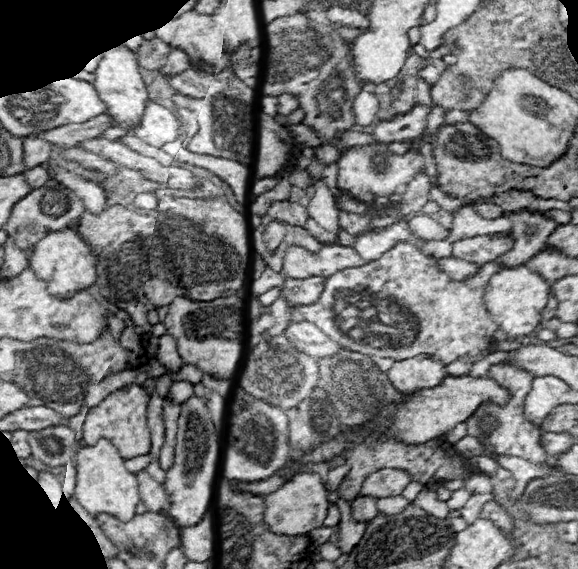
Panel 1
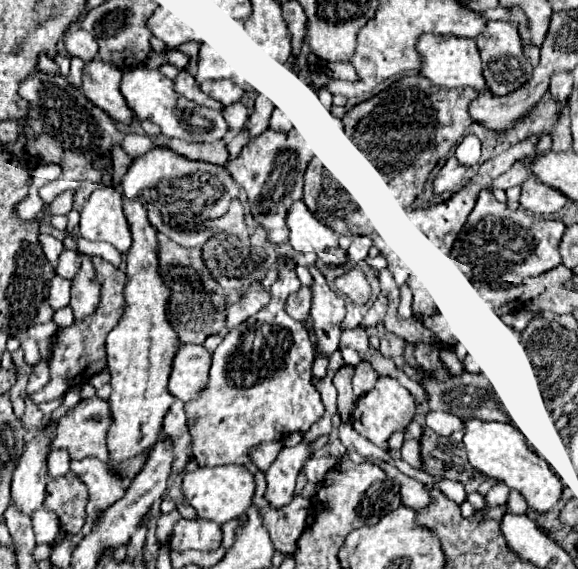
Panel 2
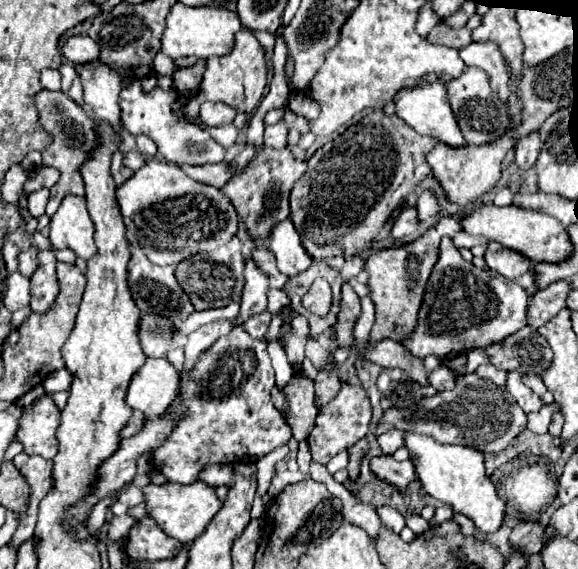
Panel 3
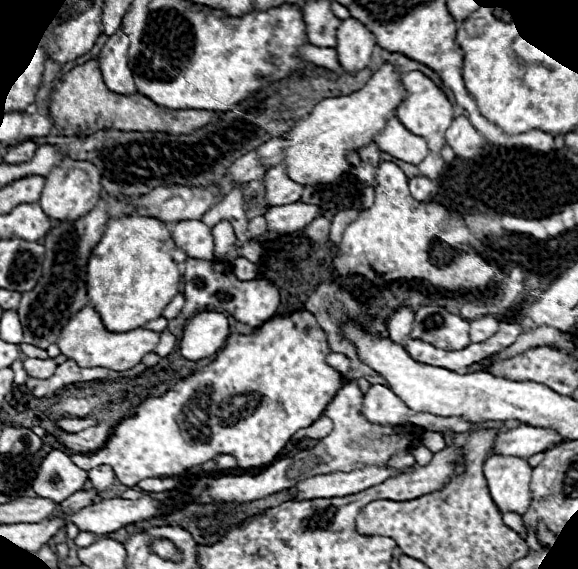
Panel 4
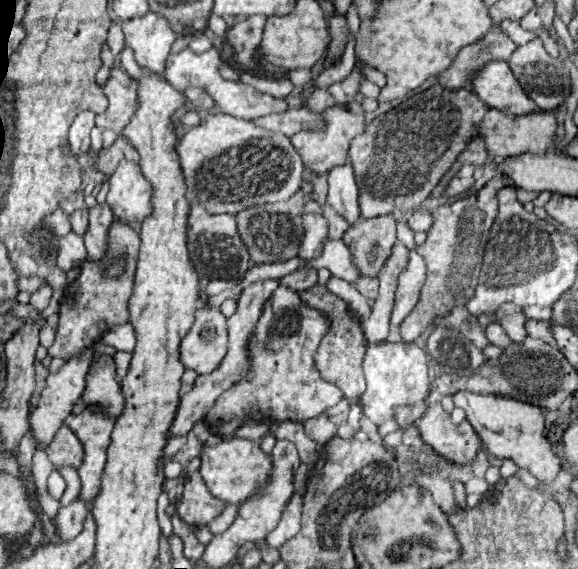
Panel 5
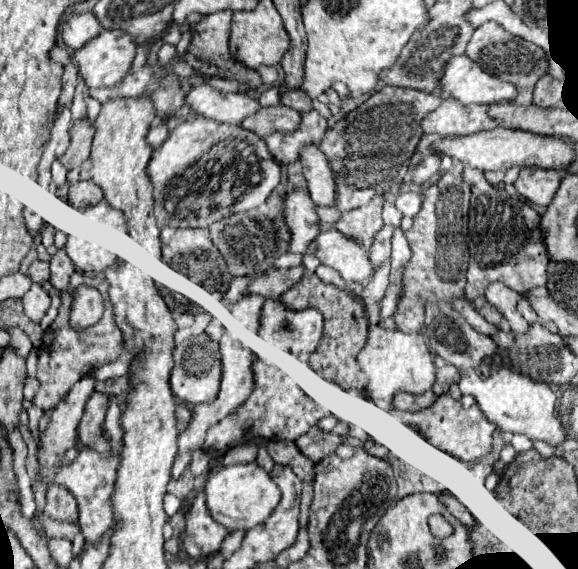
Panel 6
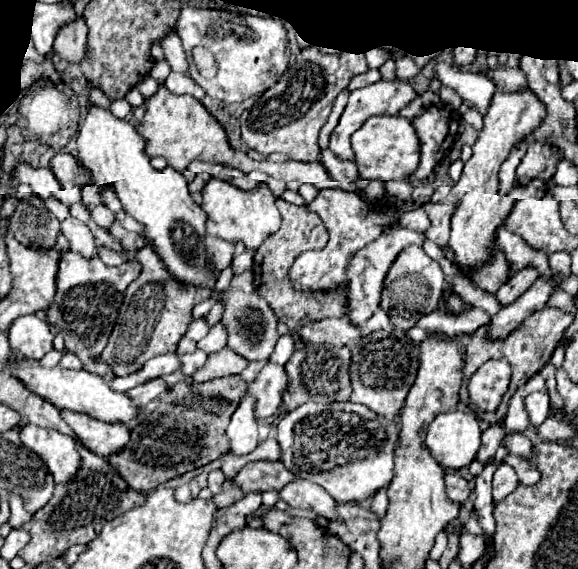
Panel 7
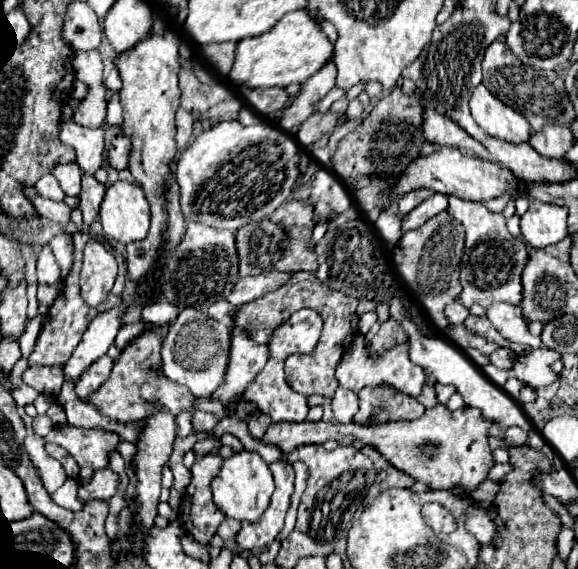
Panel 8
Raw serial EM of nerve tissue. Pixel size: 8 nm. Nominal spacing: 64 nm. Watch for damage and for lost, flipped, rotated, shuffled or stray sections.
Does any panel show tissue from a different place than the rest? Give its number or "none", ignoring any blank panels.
4

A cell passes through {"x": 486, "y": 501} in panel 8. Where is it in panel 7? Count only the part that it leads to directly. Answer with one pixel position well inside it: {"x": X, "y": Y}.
{"x": 158, "y": 71}

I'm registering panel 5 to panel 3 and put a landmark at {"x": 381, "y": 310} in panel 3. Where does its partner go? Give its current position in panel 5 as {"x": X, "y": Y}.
{"x": 435, "y": 270}

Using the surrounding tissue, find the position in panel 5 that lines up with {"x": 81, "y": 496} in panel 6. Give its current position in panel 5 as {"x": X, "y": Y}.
{"x": 84, "y": 438}

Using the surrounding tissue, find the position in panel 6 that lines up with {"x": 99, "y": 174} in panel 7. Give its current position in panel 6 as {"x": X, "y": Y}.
{"x": 525, "y": 372}

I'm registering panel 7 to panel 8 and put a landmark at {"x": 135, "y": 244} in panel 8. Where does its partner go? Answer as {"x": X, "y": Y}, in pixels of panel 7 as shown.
{"x": 446, "y": 407}

